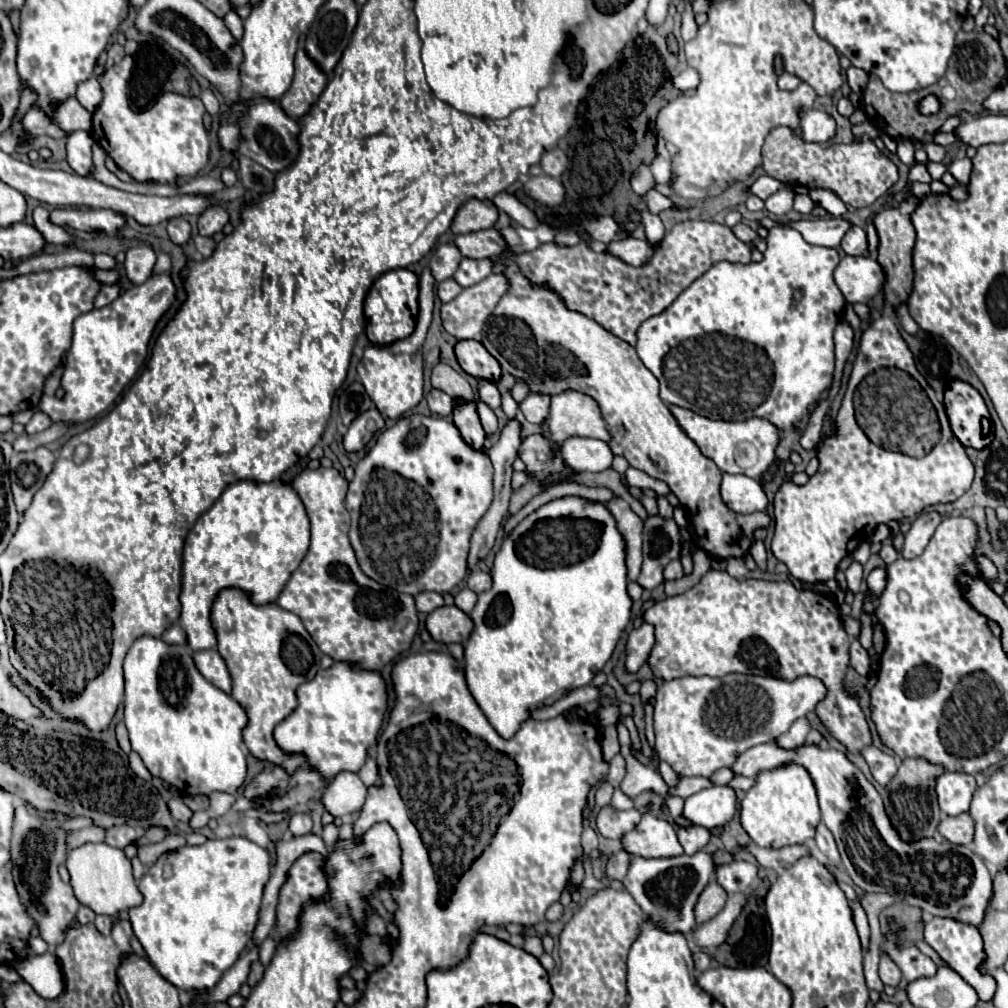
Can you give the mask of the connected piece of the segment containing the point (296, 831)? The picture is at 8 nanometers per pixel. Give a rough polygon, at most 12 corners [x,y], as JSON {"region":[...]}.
{"region":[[304,814],[292,816],[290,832],[294,836],[312,830],[312,818]]}

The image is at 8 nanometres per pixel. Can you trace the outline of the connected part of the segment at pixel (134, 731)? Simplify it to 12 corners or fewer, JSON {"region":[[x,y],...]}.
{"region":[[140,636],[124,724],[182,796],[244,784],[248,716],[190,648]]}

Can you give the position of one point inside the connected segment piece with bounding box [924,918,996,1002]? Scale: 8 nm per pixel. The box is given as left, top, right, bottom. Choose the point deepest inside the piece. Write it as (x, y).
(961, 946)

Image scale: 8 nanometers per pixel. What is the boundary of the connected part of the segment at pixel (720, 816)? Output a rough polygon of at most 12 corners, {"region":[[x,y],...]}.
{"region":[[712,786],[686,798],[684,818],[704,828],[730,822],[736,796]]}

